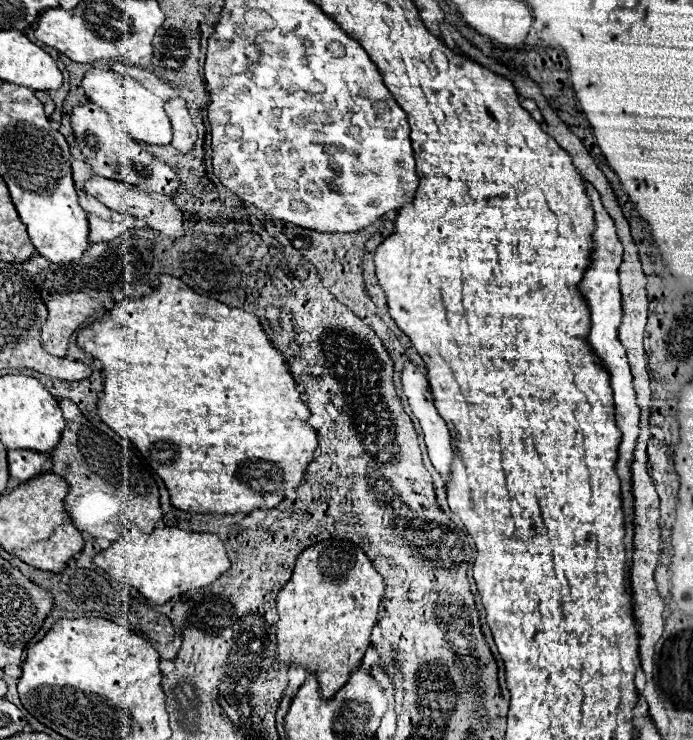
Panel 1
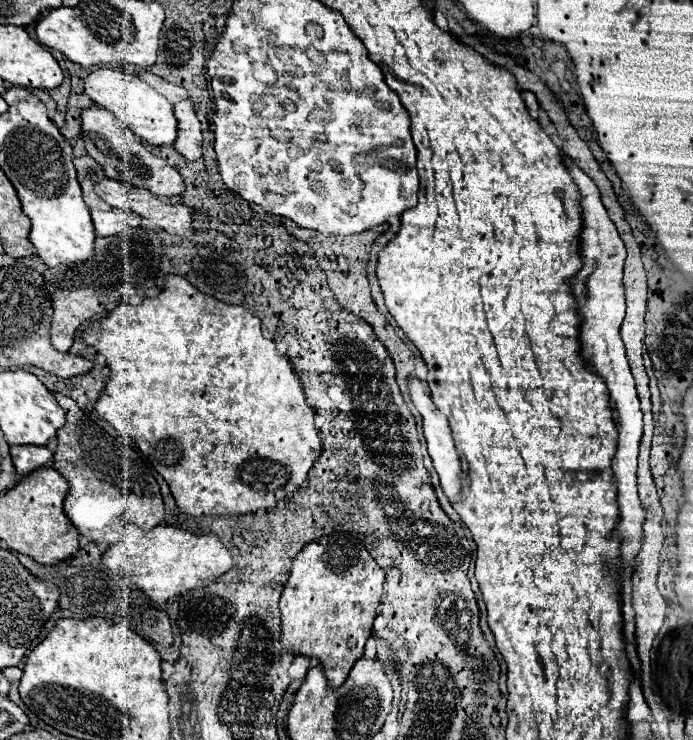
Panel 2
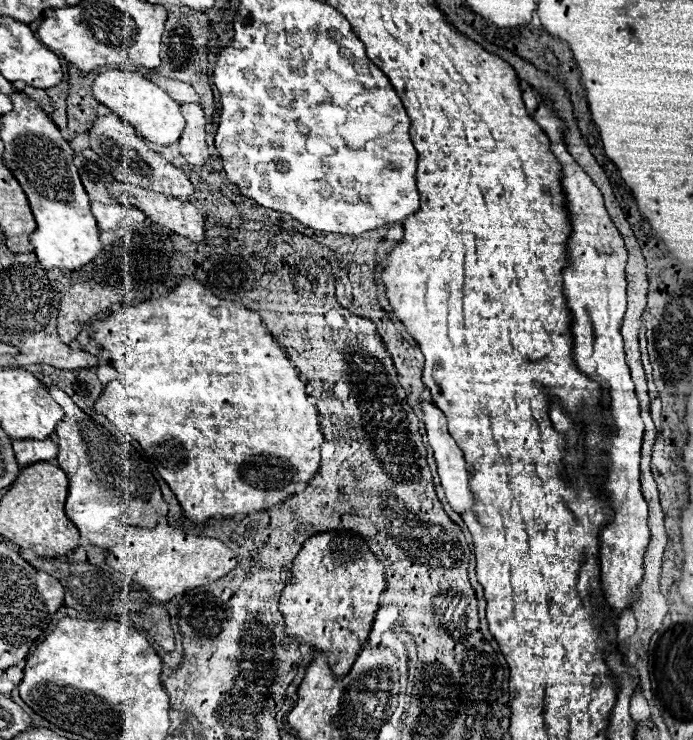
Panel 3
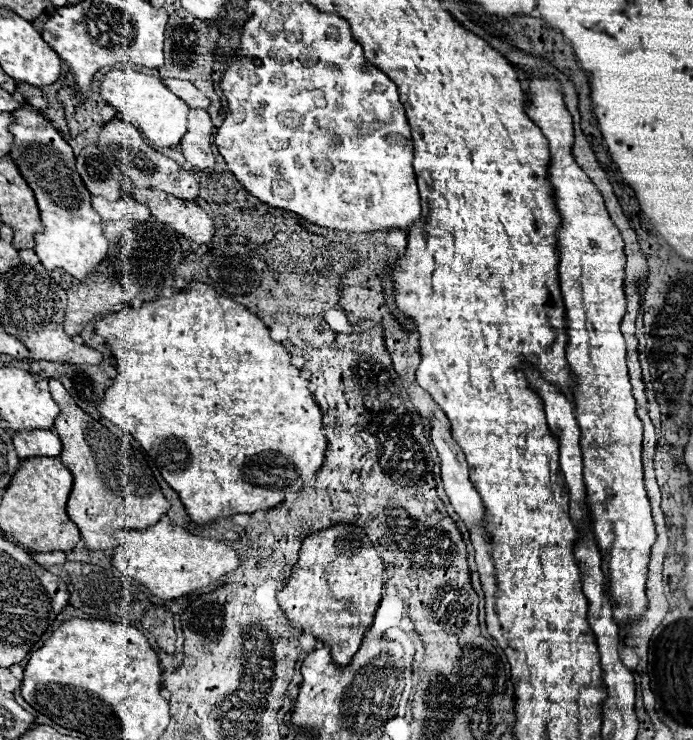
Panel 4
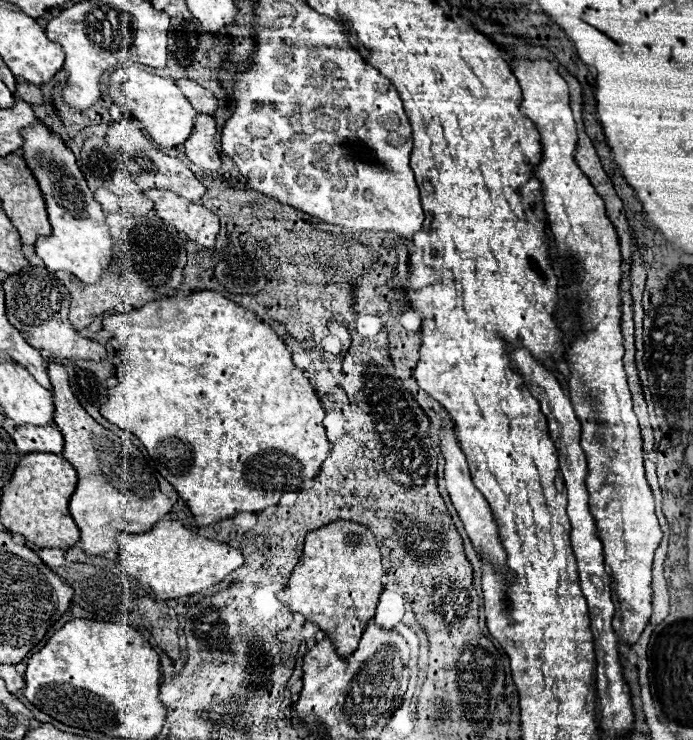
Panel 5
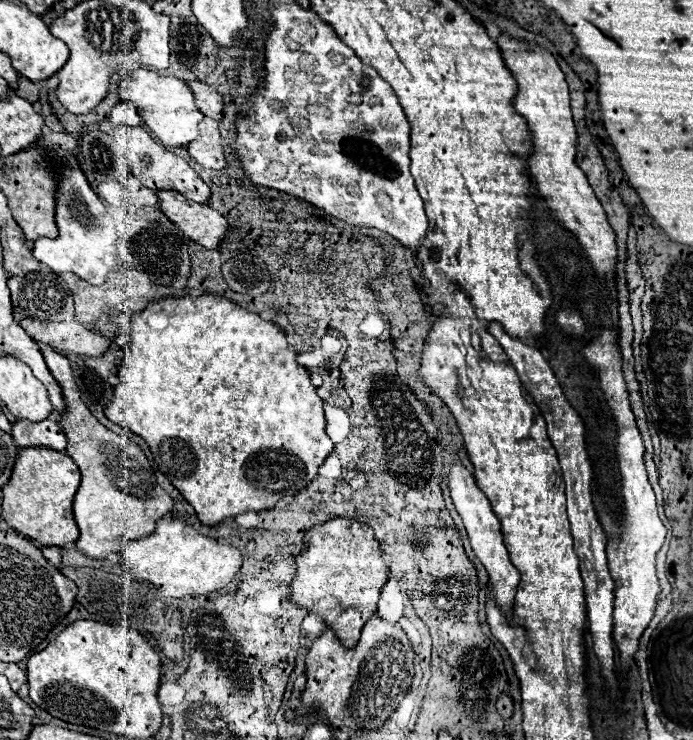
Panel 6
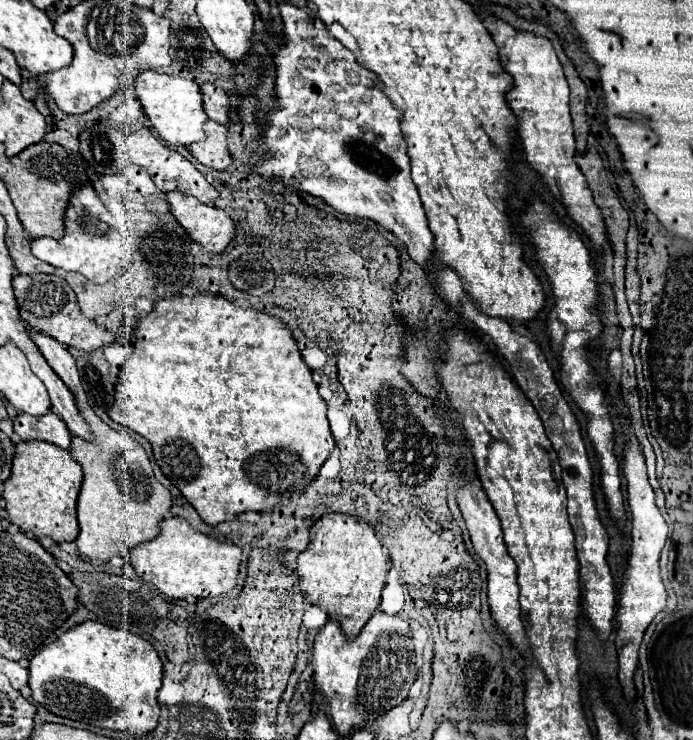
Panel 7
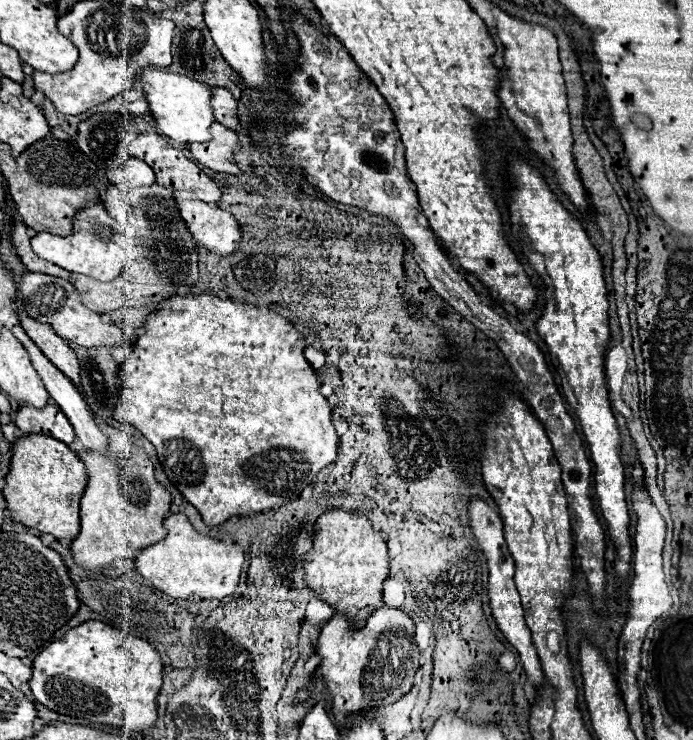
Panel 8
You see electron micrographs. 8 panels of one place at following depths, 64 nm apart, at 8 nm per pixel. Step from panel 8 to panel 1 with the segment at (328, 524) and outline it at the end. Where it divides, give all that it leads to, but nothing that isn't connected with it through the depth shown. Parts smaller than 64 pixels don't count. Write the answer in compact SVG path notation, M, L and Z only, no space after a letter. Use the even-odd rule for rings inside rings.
M326 540L308 546L298 558L292 572L292 578L278 594L278 662L284 664L302 664L310 674L318 676L320 692L324 698L332 698L350 678L350 672L360 664L368 644L370 632L376 624L378 604L384 594L384 580L366 558L362 548L356 544L346 544L338 556L326 550Z

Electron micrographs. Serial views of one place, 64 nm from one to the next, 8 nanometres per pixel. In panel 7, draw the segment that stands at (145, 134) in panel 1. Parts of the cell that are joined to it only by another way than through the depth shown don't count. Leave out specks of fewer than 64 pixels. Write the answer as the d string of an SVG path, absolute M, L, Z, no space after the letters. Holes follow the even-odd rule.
M144 70L134 82L134 98L140 100L146 116L152 122L152 128L160 134L162 140L174 146L188 146L204 140L204 124L208 122L202 108L202 92L198 82L186 80L176 74L160 74L154 70Z

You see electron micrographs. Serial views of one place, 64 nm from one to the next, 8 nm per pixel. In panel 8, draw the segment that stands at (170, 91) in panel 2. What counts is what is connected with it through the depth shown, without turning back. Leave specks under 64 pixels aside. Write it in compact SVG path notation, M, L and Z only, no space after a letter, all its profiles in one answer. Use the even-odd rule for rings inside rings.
M214 88L212 100L214 100L212 108L214 108L216 122L238 132L242 126L240 126L240 118L238 118L238 102L234 100L234 96L226 88Z

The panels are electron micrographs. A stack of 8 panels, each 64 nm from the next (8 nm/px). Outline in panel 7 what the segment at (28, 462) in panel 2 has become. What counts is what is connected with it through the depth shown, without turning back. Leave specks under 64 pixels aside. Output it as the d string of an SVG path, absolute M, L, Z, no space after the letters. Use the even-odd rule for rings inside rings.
M46 412L42 416L18 414L14 418L14 432L20 436L22 442L24 440L46 440L62 448L70 448L70 442L72 442L70 430L66 428L64 420L54 412Z

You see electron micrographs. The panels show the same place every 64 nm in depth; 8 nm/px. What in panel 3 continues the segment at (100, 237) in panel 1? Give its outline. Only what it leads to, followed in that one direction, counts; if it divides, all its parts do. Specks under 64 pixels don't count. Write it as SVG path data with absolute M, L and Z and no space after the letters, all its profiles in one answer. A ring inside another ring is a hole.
M94 202L92 204L92 212L94 212L96 220L98 220L100 230L118 228L124 222L142 222L142 220L146 220L146 216L140 210L130 208L130 206L120 206L120 204L106 206L106 204Z

